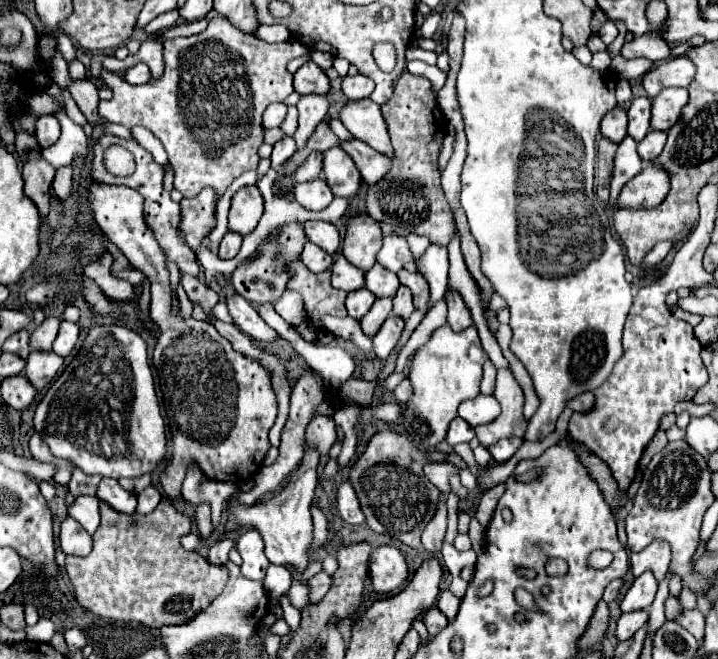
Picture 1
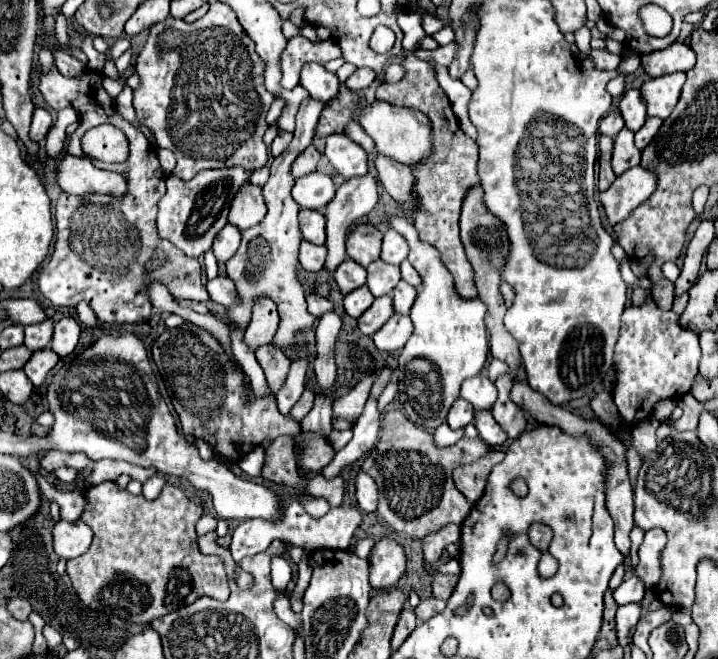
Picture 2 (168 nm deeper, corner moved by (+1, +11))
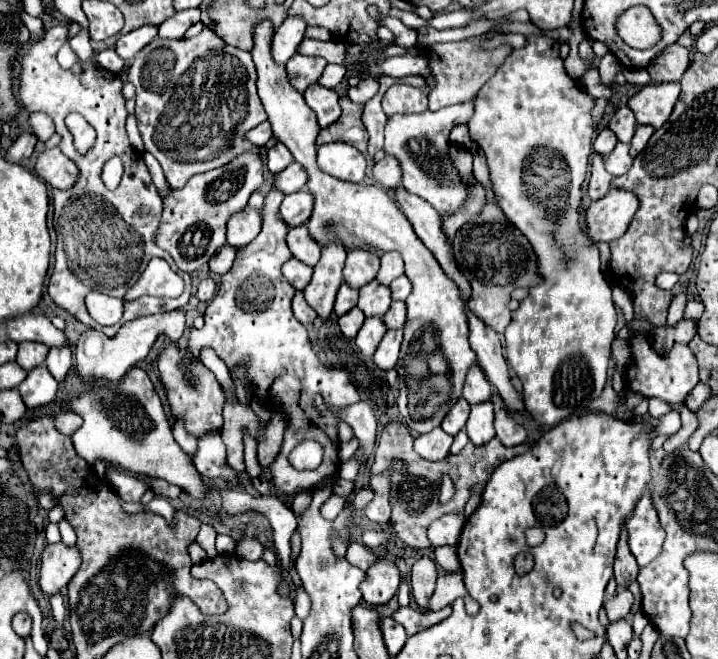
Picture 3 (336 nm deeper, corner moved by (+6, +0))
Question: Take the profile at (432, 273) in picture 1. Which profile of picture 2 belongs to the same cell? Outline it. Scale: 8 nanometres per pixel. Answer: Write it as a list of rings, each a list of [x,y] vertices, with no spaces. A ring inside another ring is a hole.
[[[392,228],[384,234],[384,244],[382,244],[382,260],[388,264],[400,264],[408,254],[406,240],[394,232]]]

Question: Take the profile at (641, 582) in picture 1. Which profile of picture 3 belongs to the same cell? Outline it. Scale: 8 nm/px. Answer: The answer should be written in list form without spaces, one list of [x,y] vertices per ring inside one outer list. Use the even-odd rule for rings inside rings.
[[[623,589],[619,591],[615,597],[611,597],[609,601],[605,601],[605,611],[607,611],[607,617],[609,621],[619,621],[623,617],[627,617],[631,613],[631,607],[633,607],[633,595]]]

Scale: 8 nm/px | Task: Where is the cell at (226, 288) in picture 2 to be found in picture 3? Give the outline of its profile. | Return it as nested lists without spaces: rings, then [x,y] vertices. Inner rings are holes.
[[[207,277],[207,279],[203,279],[203,281],[199,283],[197,297],[199,297],[201,303],[207,303],[207,301],[211,301],[211,299],[215,297],[215,283],[213,283],[213,279]]]

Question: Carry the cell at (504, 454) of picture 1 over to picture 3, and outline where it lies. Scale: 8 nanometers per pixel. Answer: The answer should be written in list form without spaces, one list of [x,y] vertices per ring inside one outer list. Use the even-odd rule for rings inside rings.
[[[481,403],[479,407],[471,407],[471,415],[467,419],[467,435],[475,447],[489,443],[495,437],[493,429],[493,403]]]

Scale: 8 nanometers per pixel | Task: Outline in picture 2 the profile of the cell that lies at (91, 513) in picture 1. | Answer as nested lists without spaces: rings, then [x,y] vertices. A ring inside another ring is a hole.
[[[36,474],[36,479],[38,481],[39,488],[43,495],[49,500],[54,501],[58,506],[60,506],[60,516],[68,522],[74,522],[82,516],[84,512],[84,492],[82,490],[68,490],[68,492],[58,492],[51,484],[49,484],[46,479],[40,475]]]

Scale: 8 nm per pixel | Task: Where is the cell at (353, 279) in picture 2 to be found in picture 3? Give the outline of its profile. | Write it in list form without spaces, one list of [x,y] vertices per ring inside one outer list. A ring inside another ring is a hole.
[[[343,283],[339,287],[339,293],[337,293],[337,299],[335,299],[335,313],[337,315],[343,315],[347,309],[353,309],[357,305],[357,299],[359,299],[359,289],[353,289],[353,287],[347,287],[347,283]]]

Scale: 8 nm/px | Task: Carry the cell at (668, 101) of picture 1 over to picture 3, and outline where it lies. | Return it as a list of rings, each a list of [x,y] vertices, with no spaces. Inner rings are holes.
[[[661,83],[661,85],[645,85],[637,95],[629,99],[629,107],[637,117],[639,125],[651,125],[659,129],[671,115],[677,97],[679,83]]]

